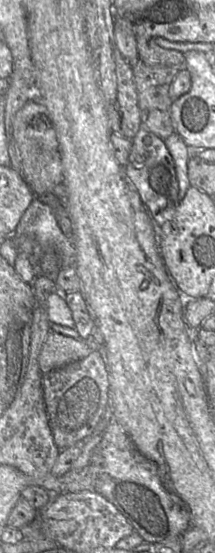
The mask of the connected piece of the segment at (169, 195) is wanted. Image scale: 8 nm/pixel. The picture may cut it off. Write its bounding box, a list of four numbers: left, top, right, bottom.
[125,122,180,226]

